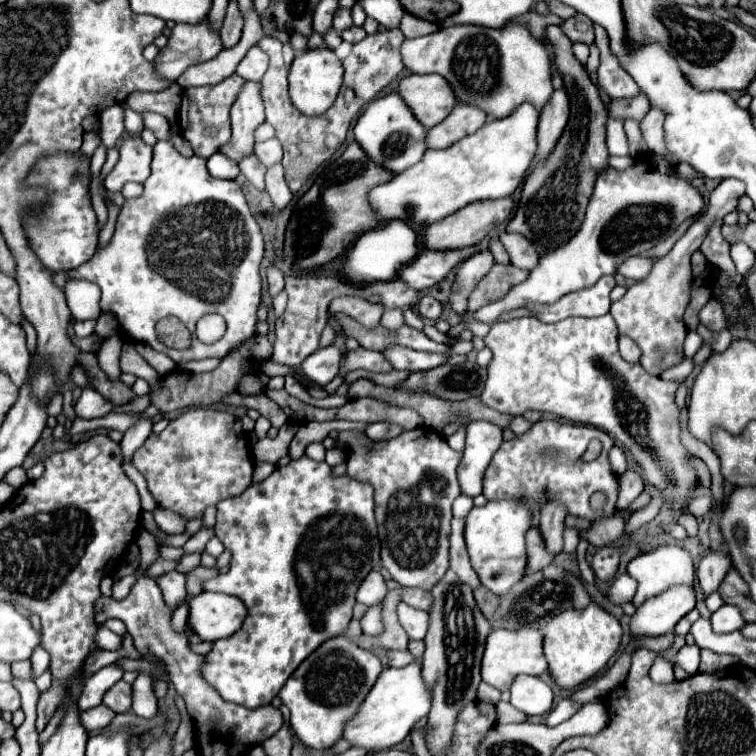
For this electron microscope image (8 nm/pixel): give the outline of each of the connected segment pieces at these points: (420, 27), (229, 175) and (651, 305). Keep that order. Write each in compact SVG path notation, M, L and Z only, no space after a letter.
M404 14L402 18L402 24L400 24L400 30L406 34L406 38L416 38L416 36L422 36L422 34L430 34L430 32L436 32L440 26L432 24L432 22L426 22L426 20L420 20L420 18L414 18L410 14Z
M221 152L213 154L206 162L208 172L212 177L231 180L240 173L238 164L227 158Z
M736 178L722 180L714 192L710 194L710 202L706 212L688 228L688 232L674 244L674 248L656 260L650 274L634 282L622 300L614 302L610 308L610 314L618 326L618 332L632 338L640 350L640 364L642 368L652 374L660 376L664 370L680 364L684 360L682 342L688 334L688 328L682 320L682 314L690 302L690 286L692 286L692 270L690 270L690 256L700 248L702 240L710 232L712 224L716 220L722 220L728 212L734 212L738 206L738 200L744 196L744 182Z

